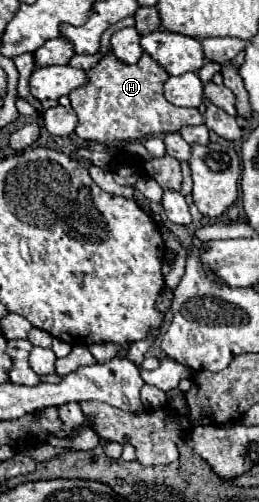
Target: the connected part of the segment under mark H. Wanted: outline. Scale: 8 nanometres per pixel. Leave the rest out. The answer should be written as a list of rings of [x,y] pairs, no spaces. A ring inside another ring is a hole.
[[[111,50],[105,58],[87,72],[89,84],[69,94],[71,106],[79,116],[75,134],[91,142],[115,142],[115,140],[141,140],[147,134],[169,134],[179,132],[181,126],[203,124],[203,116],[195,108],[179,108],[165,100],[163,84],[167,72],[143,54],[137,64],[121,62]]]

